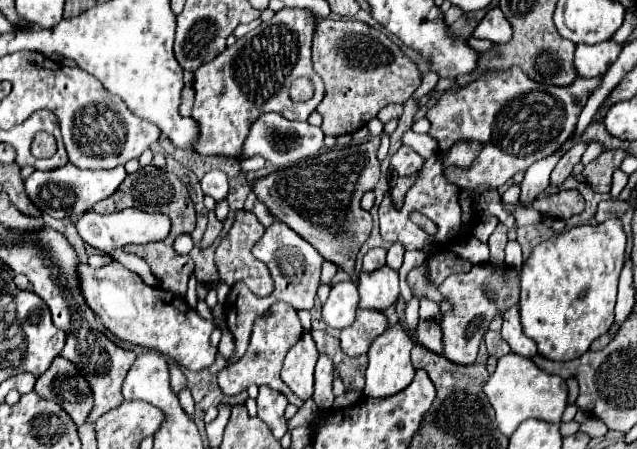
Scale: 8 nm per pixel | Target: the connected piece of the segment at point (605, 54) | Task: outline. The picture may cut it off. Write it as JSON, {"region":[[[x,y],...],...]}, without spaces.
{"region":[[[611,39],[597,45],[577,45],[573,65],[579,77],[601,77],[619,57],[619,53],[621,45]]]}

